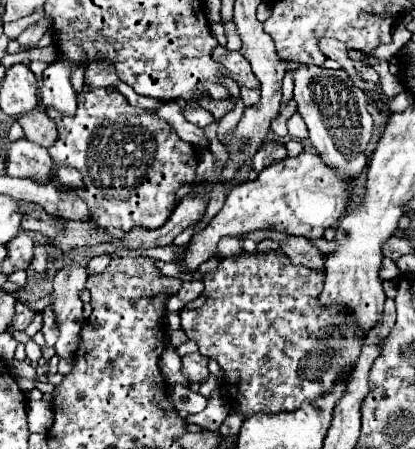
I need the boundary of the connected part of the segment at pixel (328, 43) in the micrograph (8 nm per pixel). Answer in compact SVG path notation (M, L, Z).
M322 37L320 39L320 51L328 57L328 59L334 59L336 63L340 63L340 67L346 71L346 73L350 73L350 75L354 75L354 77L360 77L360 73L354 69L354 61L350 61L348 59L348 55L346 55L346 45L344 43L340 43L338 39L326 39L326 37Z

